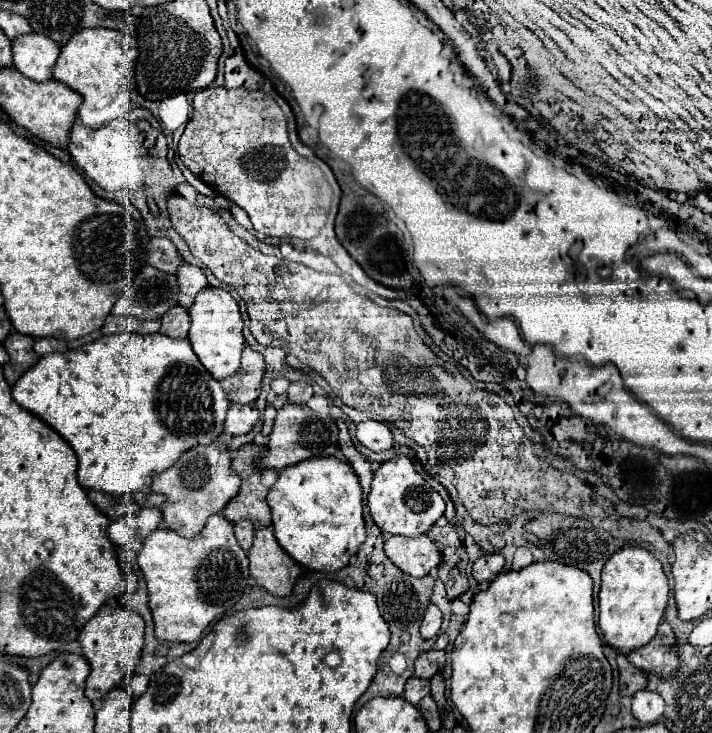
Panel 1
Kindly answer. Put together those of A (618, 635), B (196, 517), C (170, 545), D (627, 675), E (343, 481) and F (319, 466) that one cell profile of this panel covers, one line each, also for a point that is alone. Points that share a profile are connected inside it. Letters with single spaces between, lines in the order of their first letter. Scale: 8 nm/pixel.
A
B
C
D
E F

